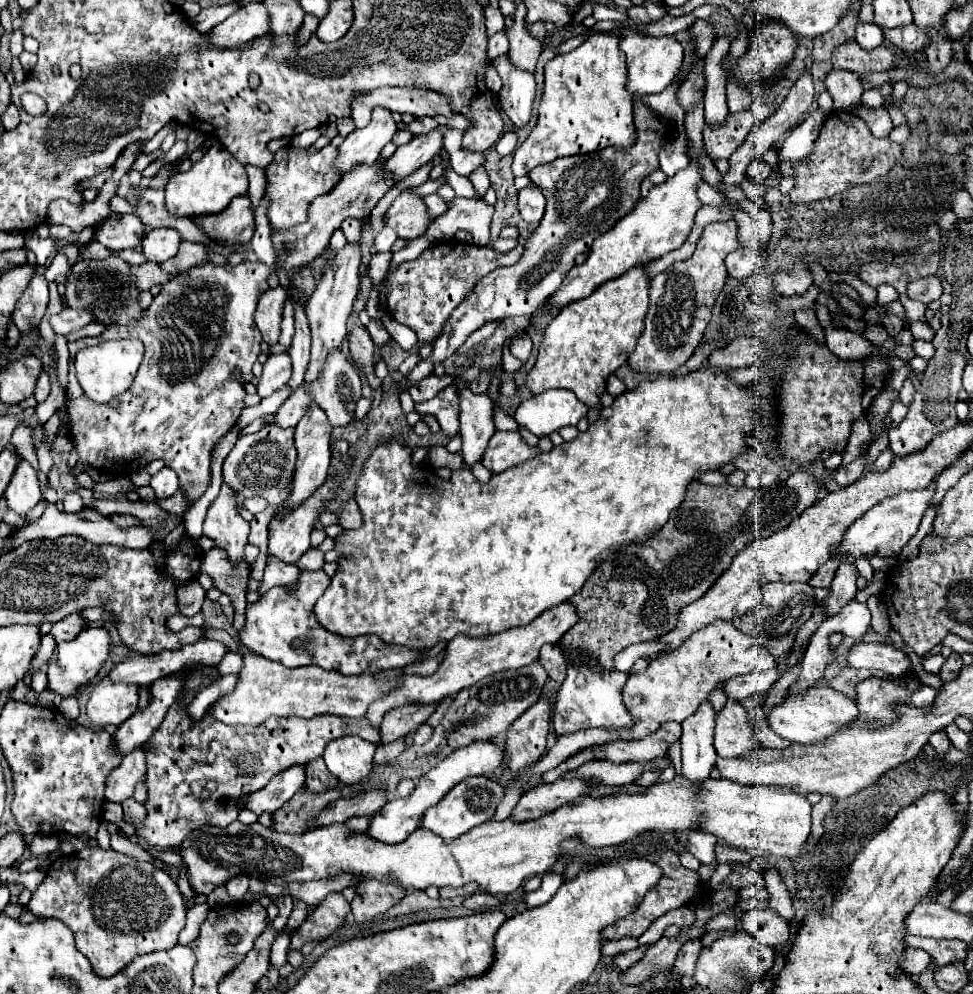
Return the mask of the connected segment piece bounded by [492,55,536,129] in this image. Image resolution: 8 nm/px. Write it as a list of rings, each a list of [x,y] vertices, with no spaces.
[[[506,55],[496,57],[492,61],[496,71],[502,77],[502,91],[500,91],[500,101],[504,113],[510,117],[516,129],[522,129],[530,121],[530,111],[532,111],[532,101],[536,97],[536,81],[532,73],[516,69]]]

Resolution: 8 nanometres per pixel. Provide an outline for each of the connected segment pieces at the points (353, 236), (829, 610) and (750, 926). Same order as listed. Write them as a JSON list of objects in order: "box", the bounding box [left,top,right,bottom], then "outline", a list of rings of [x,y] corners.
[{"box":[340,218,362,244],"outline":[[[351,218],[345,219],[340,228],[343,231],[348,243],[355,244],[359,241],[362,229],[359,221],[353,222],[353,219]]]},{"box":[822,561,858,615],"outline":[[[844,561],[840,565],[840,569],[836,571],[836,577],[830,585],[832,595],[826,597],[822,603],[826,605],[826,615],[834,615],[838,613],[848,601],[852,601],[852,597],[856,595],[856,579],[858,579],[858,569],[854,563]]]},{"box":[742,909,790,949],"outline":[[[752,909],[744,915],[742,927],[772,949],[780,949],[790,939],[790,925],[774,911]]]}]

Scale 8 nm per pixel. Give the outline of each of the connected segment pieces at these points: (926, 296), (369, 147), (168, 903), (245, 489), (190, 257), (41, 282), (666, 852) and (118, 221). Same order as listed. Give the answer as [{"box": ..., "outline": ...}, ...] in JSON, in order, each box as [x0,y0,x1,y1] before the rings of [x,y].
[{"box":[908,275,942,305],"outline":[[[936,275],[916,279],[908,285],[908,297],[914,301],[922,301],[924,305],[938,301],[942,297],[942,283]]]},{"box":[334,109,398,175],"outline":[[[374,109],[372,121],[364,129],[354,129],[338,147],[334,167],[340,175],[346,175],[356,165],[374,165],[380,157],[380,149],[390,143],[398,125],[392,121],[388,109]]]},{"box":[26,847,186,977],"outline":[[[88,847],[70,857],[62,857],[50,863],[46,879],[32,893],[30,903],[26,905],[32,915],[56,917],[66,923],[76,939],[76,949],[92,963],[92,971],[98,977],[112,977],[136,957],[170,949],[178,943],[178,933],[186,923],[184,899],[178,891],[178,885],[170,881],[164,871],[152,867],[152,863],[140,863],[128,855],[116,853],[112,849],[104,851],[100,847]]]},{"box":[224,423,296,513],"outline":[[[266,423],[260,431],[240,437],[234,445],[234,449],[228,453],[224,459],[224,481],[240,495],[244,497],[264,497],[268,501],[268,513],[274,511],[274,505],[280,505],[284,501],[284,493],[288,493],[288,481],[292,481],[292,469],[294,469],[294,459],[296,459],[296,447],[294,447],[294,431],[292,429],[282,429],[276,423]]]},{"box":[160,241,206,277],"outline":[[[182,241],[180,249],[176,253],[176,257],[164,261],[160,267],[164,269],[164,273],[168,273],[170,277],[188,271],[188,267],[192,265],[202,265],[206,261],[206,249],[202,243],[192,243],[192,241]]]},{"box":[12,275,48,329],"outline":[[[34,275],[28,289],[16,303],[12,319],[18,329],[28,329],[28,325],[38,325],[48,307],[48,281],[44,275]]]},{"box":[602,841,712,941],"outline":[[[660,841],[654,851],[642,851],[642,845],[636,845],[632,851],[626,851],[626,853],[620,855],[620,857],[636,857],[636,855],[642,855],[646,861],[656,863],[656,865],[662,869],[662,877],[660,877],[660,881],[644,895],[644,899],[642,899],[642,903],[638,905],[636,911],[632,911],[628,917],[622,917],[622,919],[618,919],[616,923],[612,923],[612,925],[608,925],[608,927],[602,929],[602,939],[604,939],[604,941],[618,941],[618,939],[624,939],[624,937],[634,937],[634,939],[638,939],[638,937],[650,927],[650,923],[654,923],[660,915],[664,915],[664,913],[668,913],[668,911],[672,911],[672,909],[680,909],[680,907],[684,907],[684,905],[694,905],[694,903],[708,901],[710,895],[712,895],[712,887],[710,887],[708,883],[702,883],[702,881],[700,881],[698,871],[690,871],[690,869],[682,867],[680,861],[678,861],[678,855],[676,855],[672,849],[668,849],[664,841]]]},{"box":[96,215,142,249],"outline":[[[110,215],[96,227],[96,239],[108,249],[134,249],[142,241],[142,223],[136,215]]]}]

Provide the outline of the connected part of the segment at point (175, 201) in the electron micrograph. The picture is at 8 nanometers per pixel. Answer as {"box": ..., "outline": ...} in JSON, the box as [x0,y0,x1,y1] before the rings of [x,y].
{"box":[166,143,248,217],"outline":[[[214,143],[206,155],[184,173],[176,173],[166,187],[166,211],[174,217],[216,215],[222,213],[234,197],[248,193],[248,175],[244,165],[236,161],[220,143]]]}

